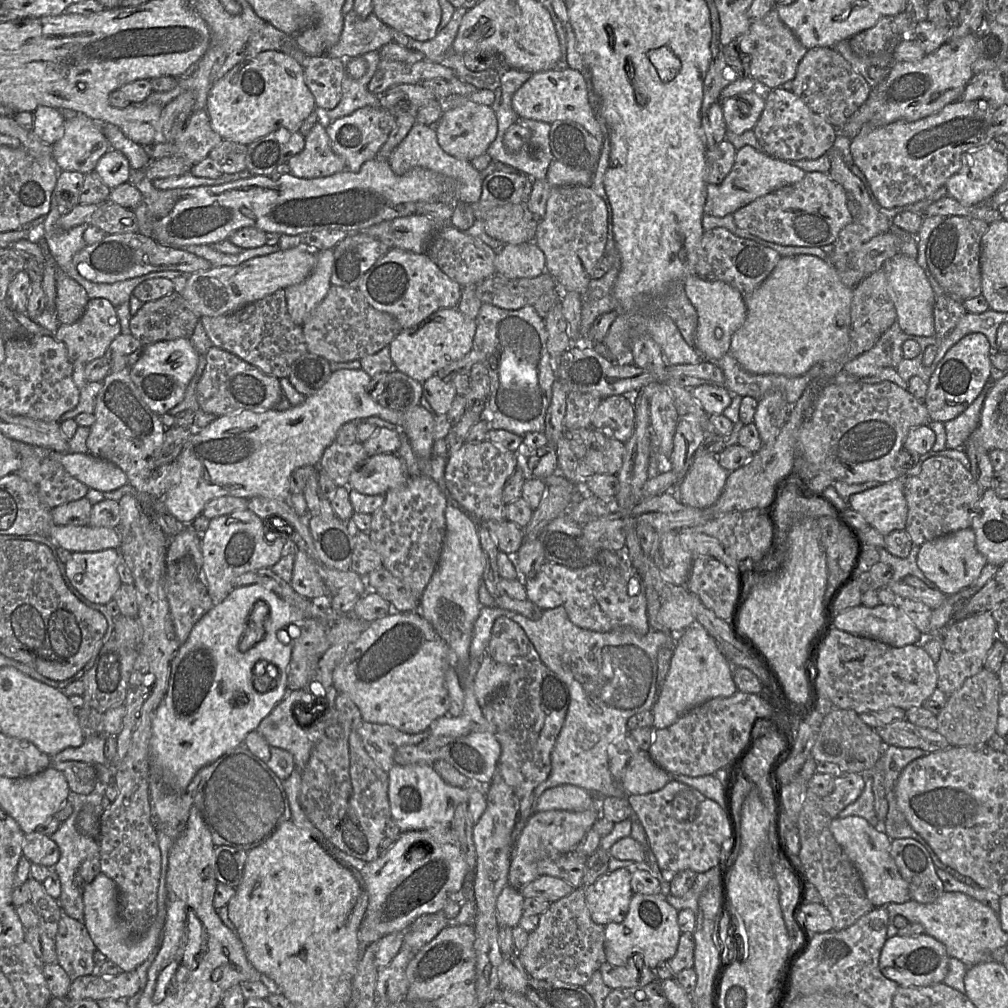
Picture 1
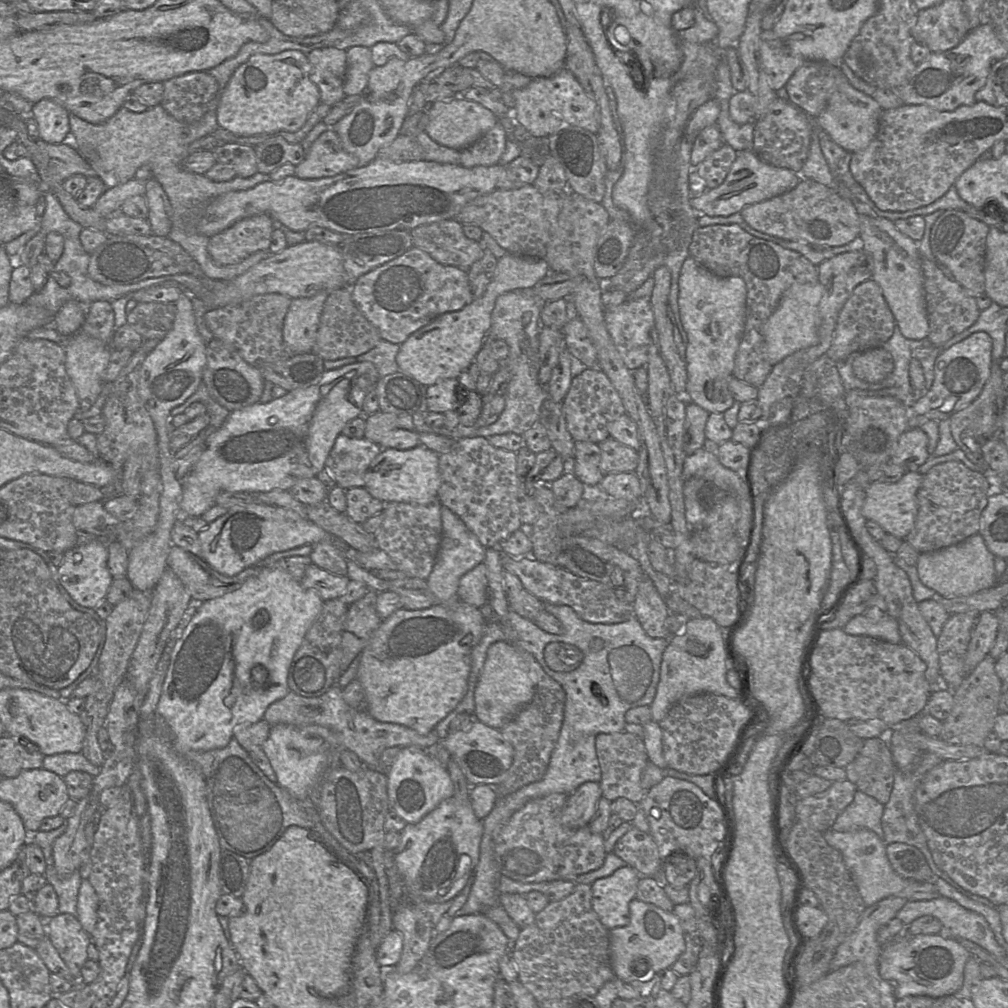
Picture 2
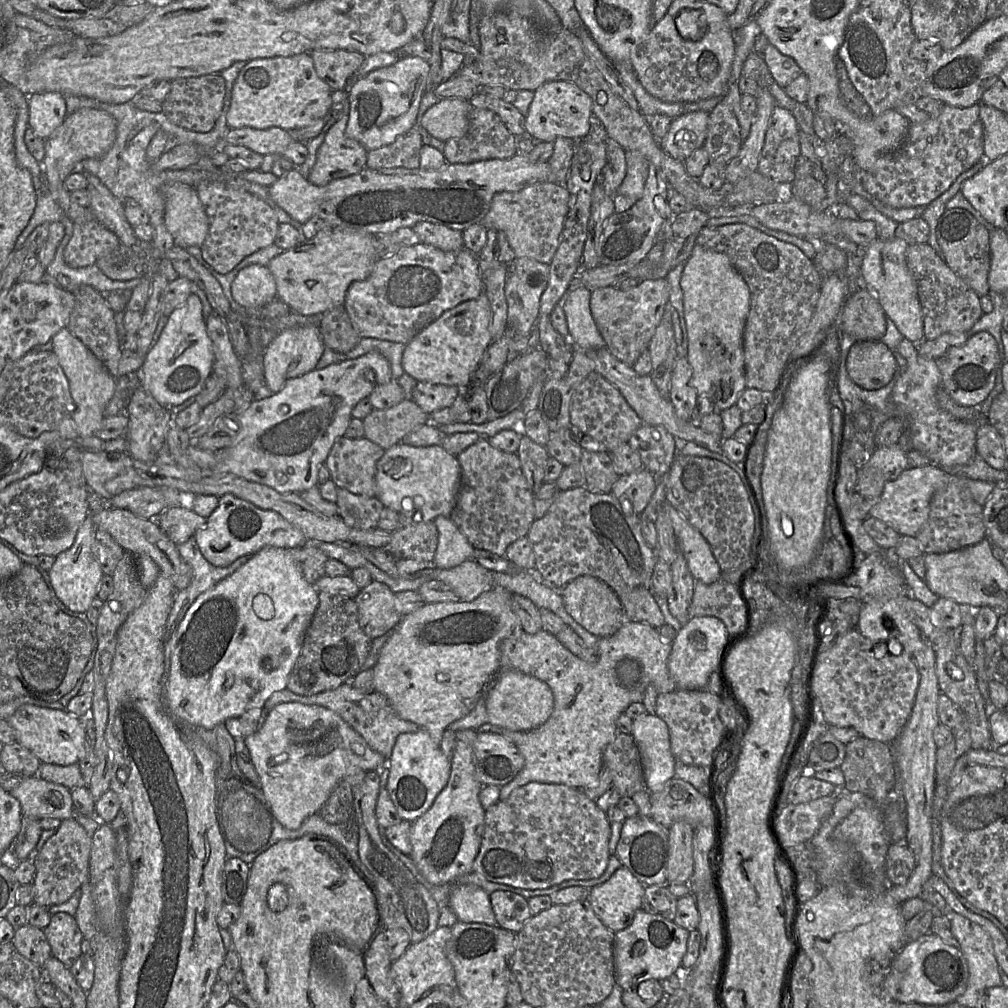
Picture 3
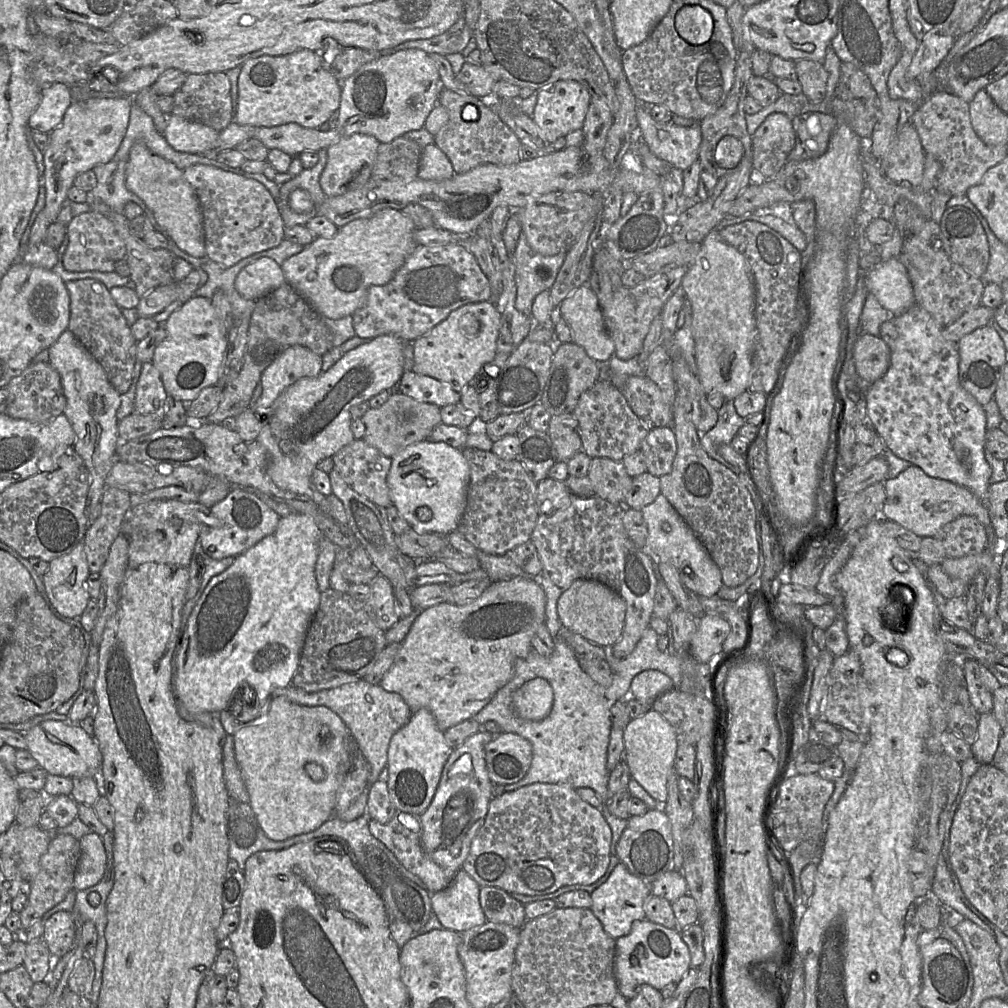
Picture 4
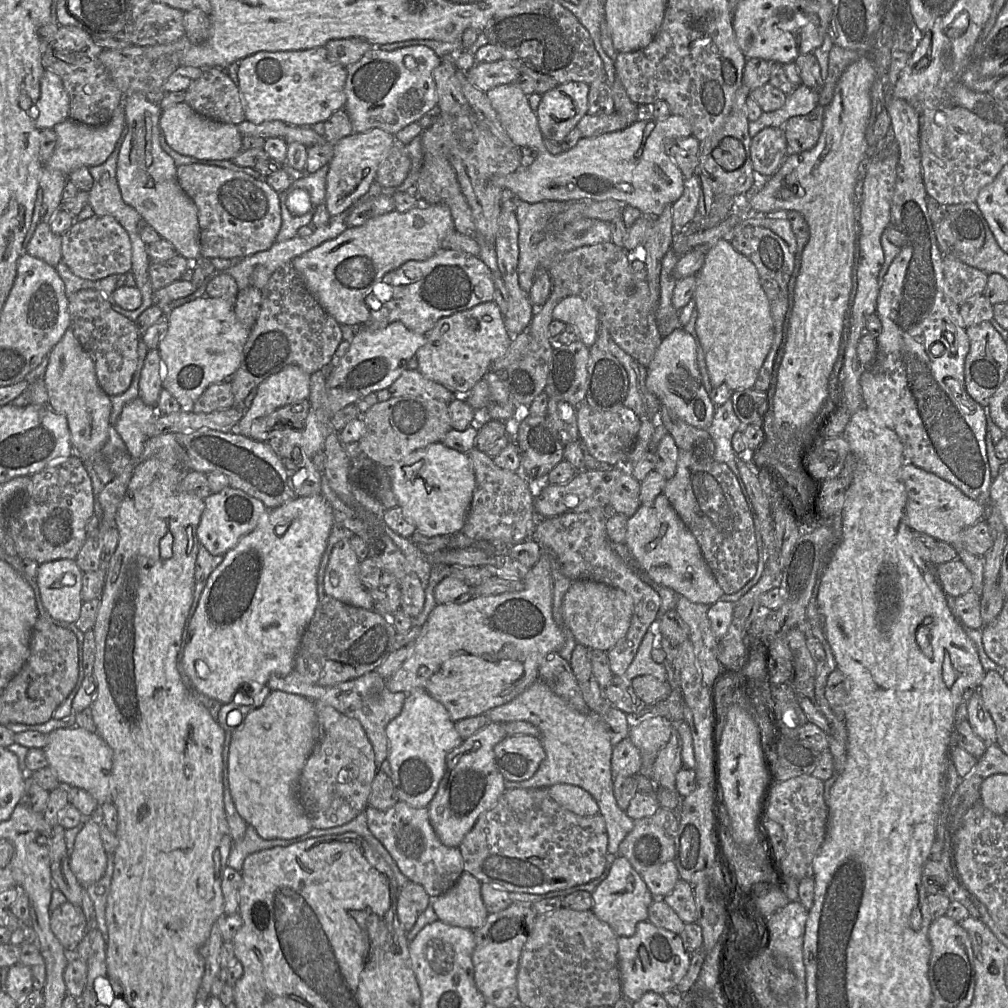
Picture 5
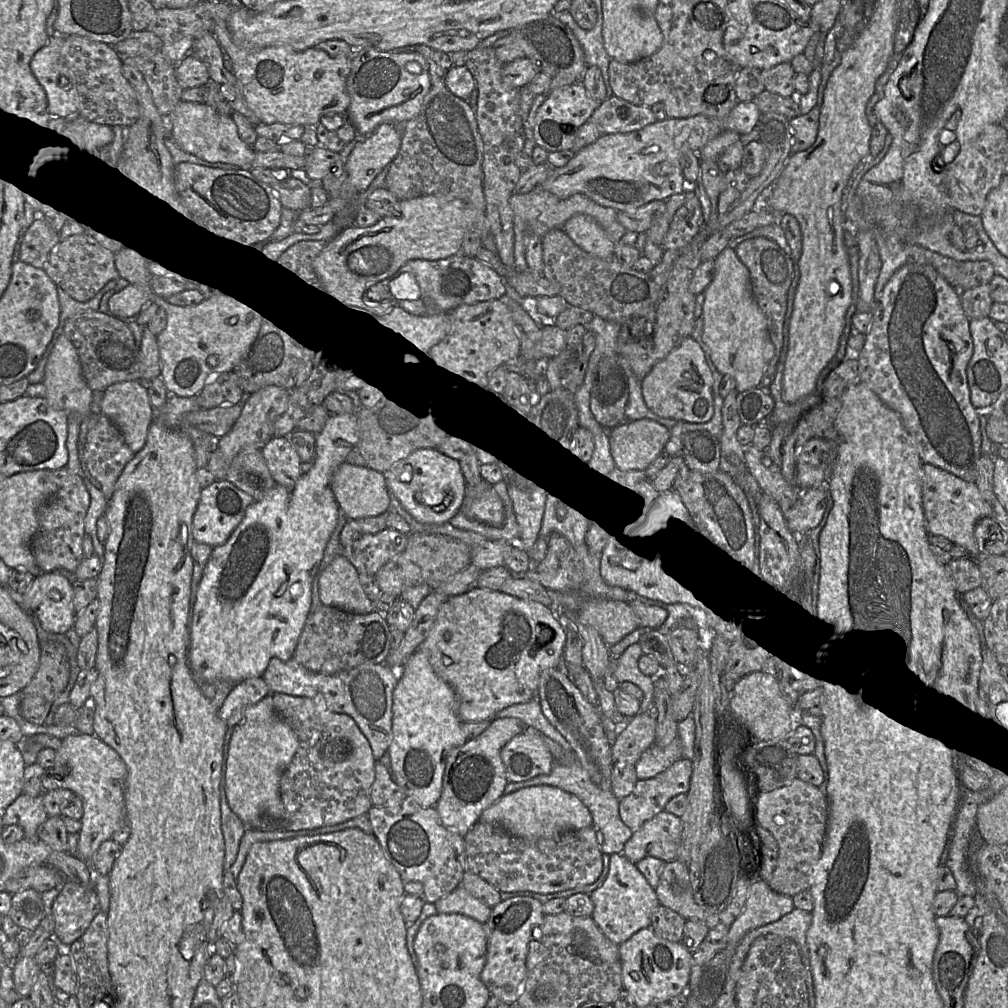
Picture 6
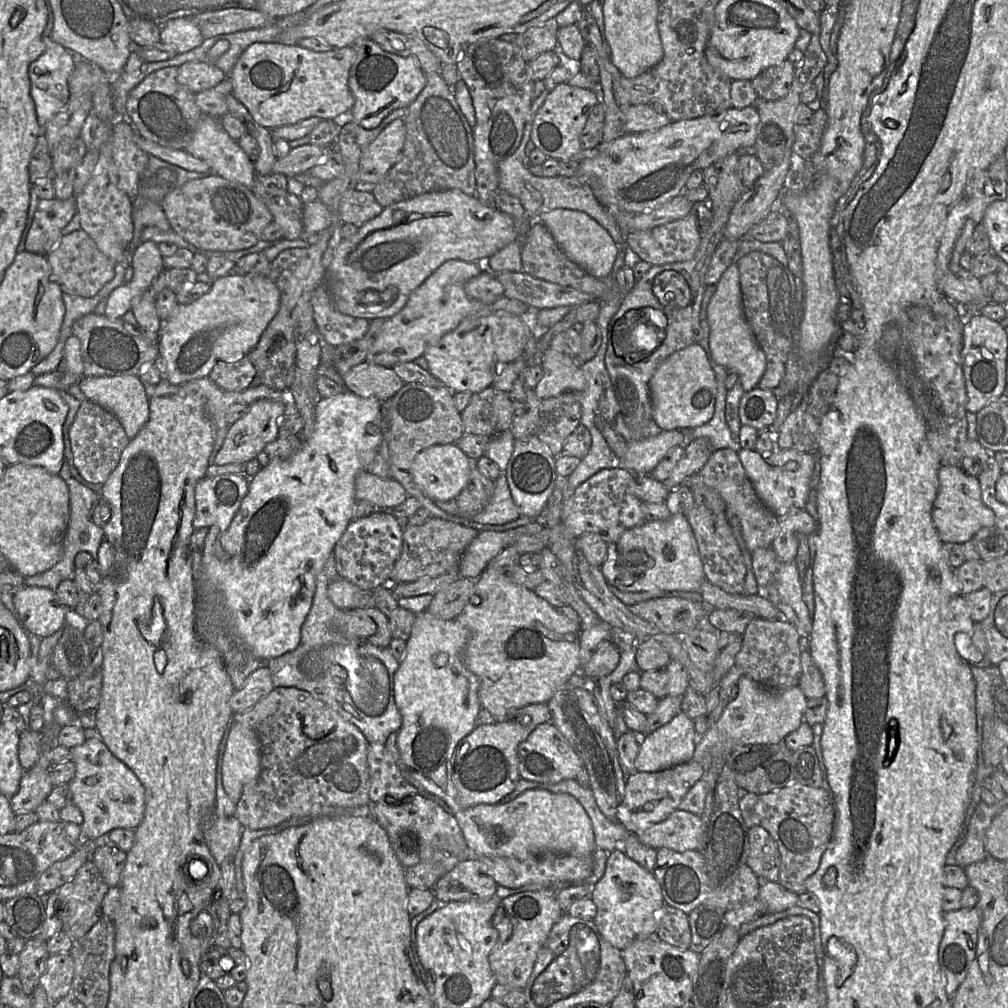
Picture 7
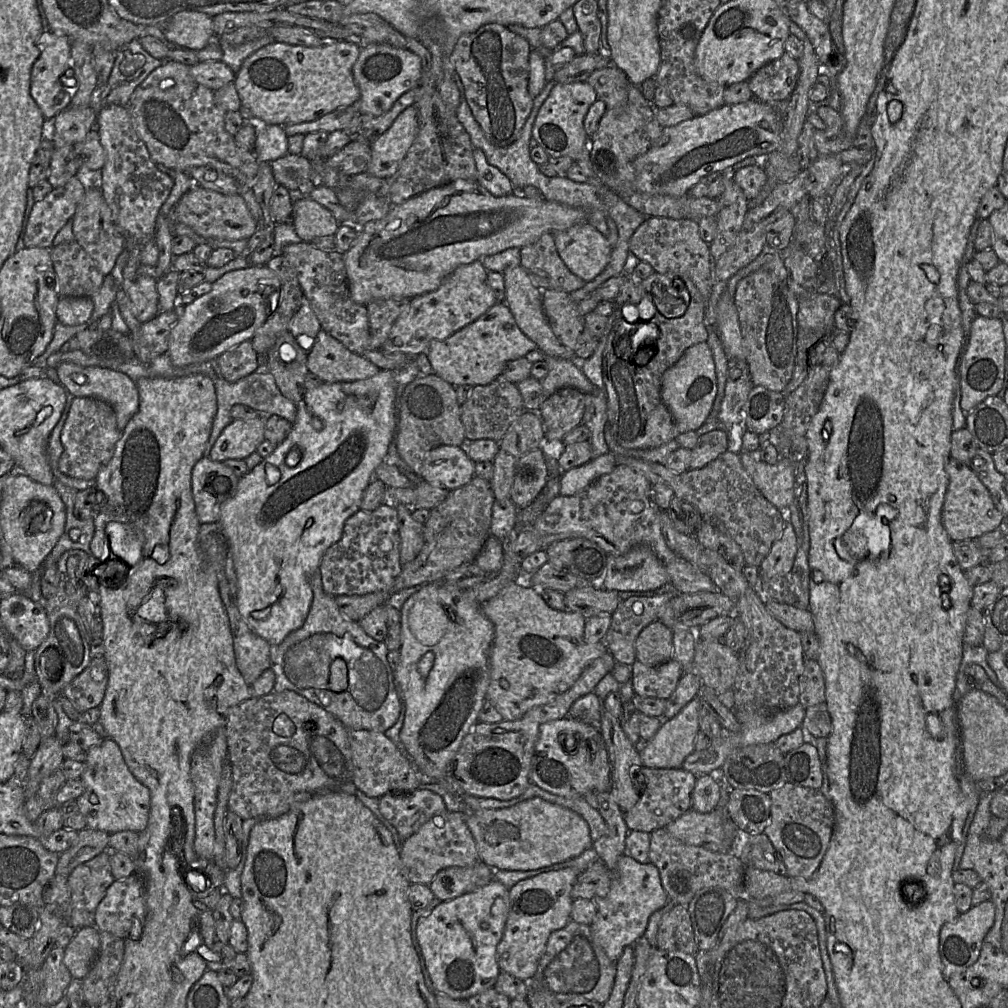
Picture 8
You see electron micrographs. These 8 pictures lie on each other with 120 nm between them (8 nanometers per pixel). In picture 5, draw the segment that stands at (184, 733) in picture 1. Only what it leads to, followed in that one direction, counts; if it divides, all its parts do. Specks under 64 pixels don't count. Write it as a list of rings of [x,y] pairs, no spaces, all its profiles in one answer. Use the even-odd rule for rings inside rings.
[[[322,494],[298,496],[277,508],[268,509],[257,527],[241,538],[240,541],[224,555],[222,562],[210,574],[190,624],[189,626],[187,625],[188,630],[185,634],[182,664],[185,675],[190,683],[190,690],[196,690],[218,700],[222,704],[228,704],[232,701],[232,697],[237,691],[244,692],[241,690],[242,686],[251,686],[250,684],[266,686],[272,675],[286,676],[292,671],[295,671],[295,657],[302,636],[318,604],[317,573],[327,546],[328,537],[332,531],[334,519],[335,511]]]

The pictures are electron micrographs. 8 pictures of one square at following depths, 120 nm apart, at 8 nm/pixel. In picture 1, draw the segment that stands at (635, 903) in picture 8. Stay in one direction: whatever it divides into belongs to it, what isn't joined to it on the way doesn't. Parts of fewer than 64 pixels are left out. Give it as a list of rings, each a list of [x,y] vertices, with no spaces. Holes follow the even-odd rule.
[[[620,868],[608,872],[586,888],[585,899],[591,919],[599,925],[622,922],[634,895],[631,889],[632,871]]]

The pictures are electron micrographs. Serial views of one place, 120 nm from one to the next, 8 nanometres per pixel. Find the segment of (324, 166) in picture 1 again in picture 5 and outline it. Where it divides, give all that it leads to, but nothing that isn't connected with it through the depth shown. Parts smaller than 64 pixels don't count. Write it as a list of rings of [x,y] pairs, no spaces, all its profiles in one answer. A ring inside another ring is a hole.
[[[380,129],[350,134],[332,148],[325,183],[325,206],[331,218],[349,210],[368,192],[375,174],[395,144],[394,136]]]

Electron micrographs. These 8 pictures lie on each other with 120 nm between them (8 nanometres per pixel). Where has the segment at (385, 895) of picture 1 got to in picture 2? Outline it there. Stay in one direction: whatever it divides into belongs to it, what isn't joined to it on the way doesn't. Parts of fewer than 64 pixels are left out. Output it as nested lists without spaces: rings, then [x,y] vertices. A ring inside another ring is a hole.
[[[470,795],[466,801],[459,801],[455,796],[442,801],[419,822],[406,824],[400,833],[401,841],[393,859],[404,884],[405,901],[440,903],[456,897],[478,865],[483,835],[483,822],[473,812]]]

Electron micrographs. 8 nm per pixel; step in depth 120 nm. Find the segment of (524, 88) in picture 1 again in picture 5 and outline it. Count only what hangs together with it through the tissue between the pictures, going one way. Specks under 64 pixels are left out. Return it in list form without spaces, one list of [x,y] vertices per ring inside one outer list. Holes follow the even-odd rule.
[[[568,82],[541,96],[535,112],[544,139],[561,143],[588,111],[589,85]]]

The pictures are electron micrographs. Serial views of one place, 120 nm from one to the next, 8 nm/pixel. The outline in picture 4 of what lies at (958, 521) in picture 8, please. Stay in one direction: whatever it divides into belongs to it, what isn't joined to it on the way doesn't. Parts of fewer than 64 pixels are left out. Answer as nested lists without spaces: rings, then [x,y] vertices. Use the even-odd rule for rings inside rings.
[[[910,465],[896,478],[884,482],[886,499],[880,513],[920,537],[934,537],[947,523],[961,515],[975,517],[983,526],[990,526],[988,509],[967,488],[948,480],[928,476],[921,468]]]

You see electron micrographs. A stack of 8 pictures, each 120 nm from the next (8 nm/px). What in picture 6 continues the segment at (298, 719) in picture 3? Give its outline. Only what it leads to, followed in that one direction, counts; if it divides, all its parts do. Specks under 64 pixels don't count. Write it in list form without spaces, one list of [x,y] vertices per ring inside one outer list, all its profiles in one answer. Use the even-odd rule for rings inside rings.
[[[271,694],[249,707],[233,728],[227,770],[226,796],[231,810],[248,826],[255,828],[261,817],[280,818],[284,805],[280,781],[298,749],[298,738],[276,712]]]

